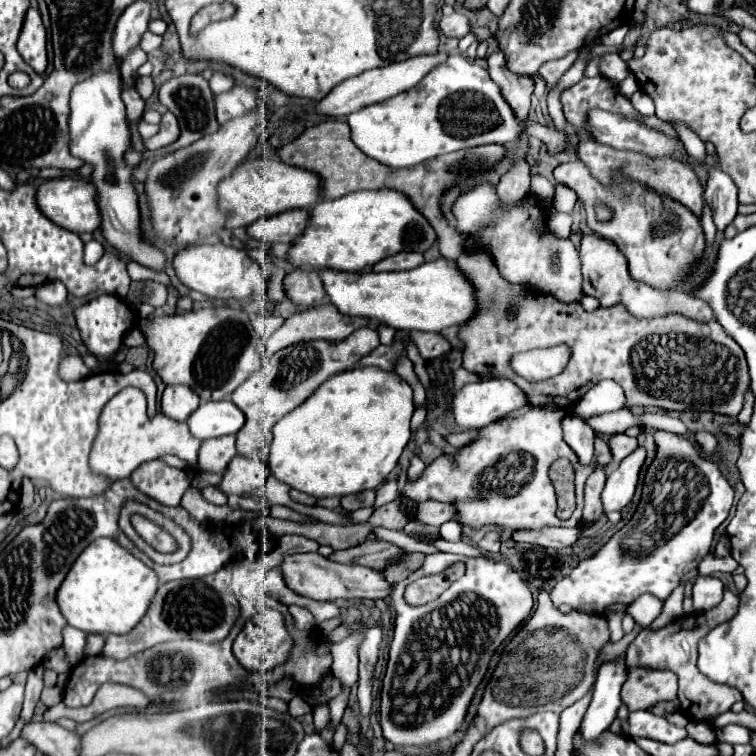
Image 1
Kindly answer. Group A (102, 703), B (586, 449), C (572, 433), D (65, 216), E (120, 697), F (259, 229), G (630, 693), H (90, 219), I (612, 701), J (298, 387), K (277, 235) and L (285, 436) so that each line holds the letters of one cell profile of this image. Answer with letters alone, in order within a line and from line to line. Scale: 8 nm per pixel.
A E
B C
D H
F K
G
I
J
L

